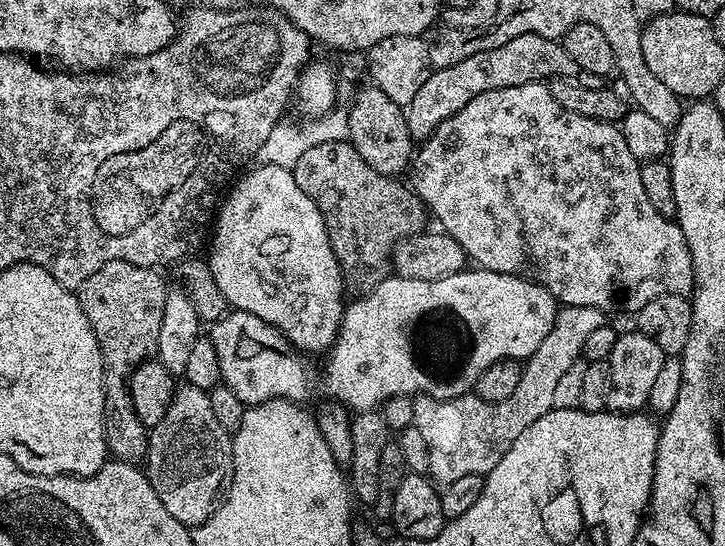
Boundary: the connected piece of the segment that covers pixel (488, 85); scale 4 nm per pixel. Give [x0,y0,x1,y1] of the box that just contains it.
[406,34,606,142]

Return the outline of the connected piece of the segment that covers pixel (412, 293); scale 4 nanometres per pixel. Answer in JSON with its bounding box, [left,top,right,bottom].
[324,266,557,413]

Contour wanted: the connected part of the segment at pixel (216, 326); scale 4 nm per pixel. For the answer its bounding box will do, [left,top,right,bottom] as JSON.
[210,310,312,406]

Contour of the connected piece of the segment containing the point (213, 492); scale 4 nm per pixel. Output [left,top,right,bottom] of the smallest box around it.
[147,382,234,530]

